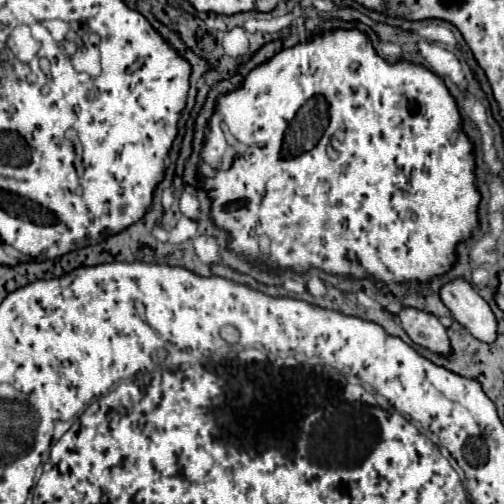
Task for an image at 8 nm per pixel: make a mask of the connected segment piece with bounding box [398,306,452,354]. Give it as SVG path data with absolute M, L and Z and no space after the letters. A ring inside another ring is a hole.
M402 306L398 318L406 334L412 338L412 342L440 354L448 354L448 350L452 350L446 328L440 324L440 320L434 314L428 314L418 308Z

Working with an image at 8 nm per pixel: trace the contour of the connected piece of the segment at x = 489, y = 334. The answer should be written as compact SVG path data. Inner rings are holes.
M454 278L452 282L444 284L438 294L452 318L474 338L482 342L492 342L492 338L496 338L496 318L490 306L464 278Z

